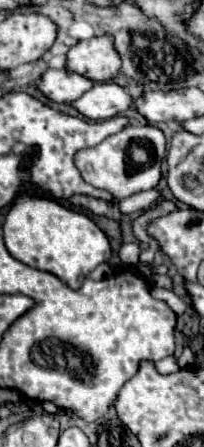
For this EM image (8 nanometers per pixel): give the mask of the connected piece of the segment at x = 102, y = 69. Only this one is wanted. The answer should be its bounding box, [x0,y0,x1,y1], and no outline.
[67,34,121,82]

